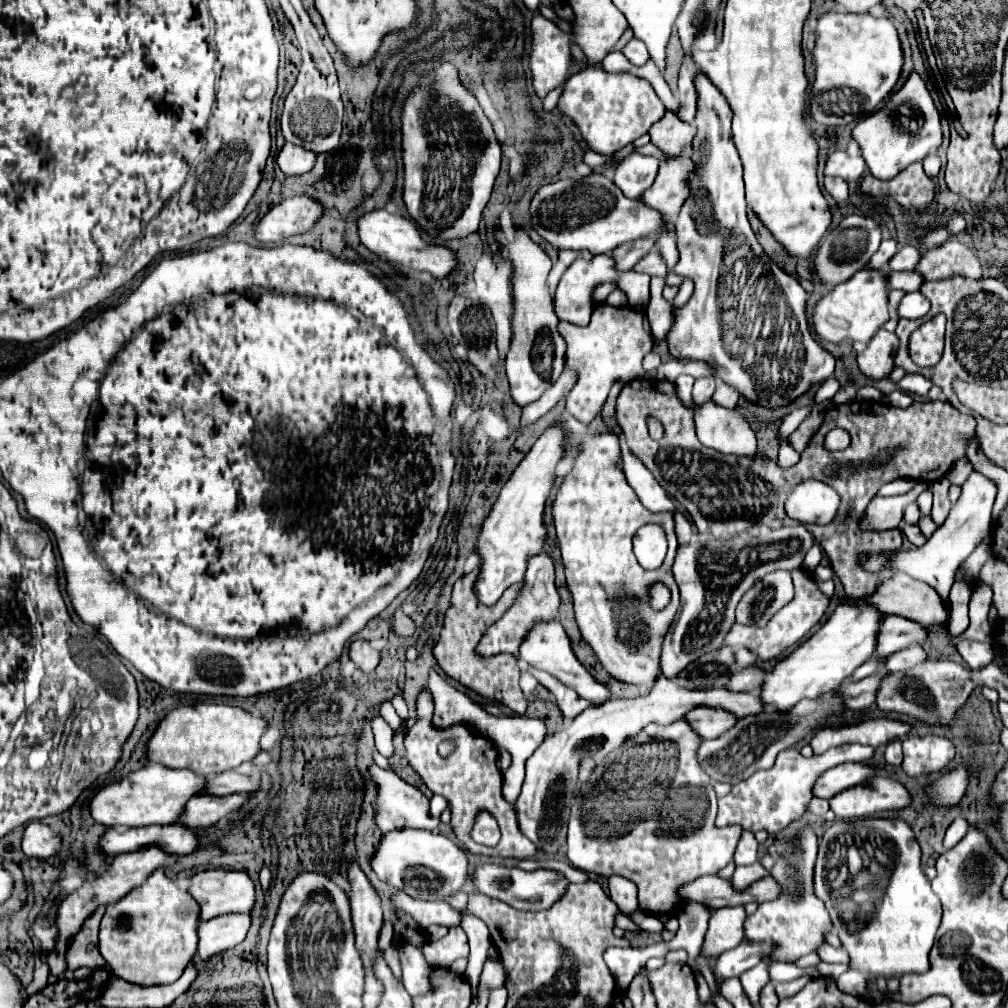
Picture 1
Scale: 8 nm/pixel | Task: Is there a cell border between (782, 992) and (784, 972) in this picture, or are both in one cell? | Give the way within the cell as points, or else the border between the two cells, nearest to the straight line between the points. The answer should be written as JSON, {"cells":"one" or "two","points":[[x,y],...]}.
{"cells":"two","points":[[774,984],[782,982],[791,982],[803,977],[809,978],[809,981]]}

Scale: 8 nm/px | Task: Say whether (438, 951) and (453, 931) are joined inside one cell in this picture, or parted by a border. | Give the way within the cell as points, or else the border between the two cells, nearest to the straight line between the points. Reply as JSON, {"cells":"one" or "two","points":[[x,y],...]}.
{"cells":"one","points":[[453,947]]}

